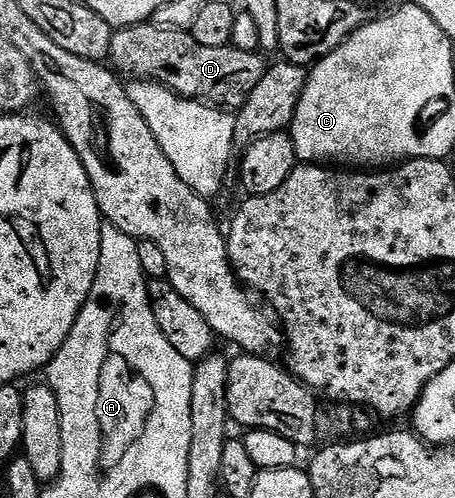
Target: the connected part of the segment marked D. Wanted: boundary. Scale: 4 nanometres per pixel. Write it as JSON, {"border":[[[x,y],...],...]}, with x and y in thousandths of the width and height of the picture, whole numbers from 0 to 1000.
{"border":[[[332,46],[279,50],[273,58],[253,60],[237,110],[244,129],[266,149],[284,147],[284,157],[345,163],[396,195],[415,195],[420,203],[444,203],[501,223],[525,221],[549,183],[576,167],[585,137],[585,122],[571,116],[569,104],[532,102],[512,88],[444,94],[420,64]]]}

